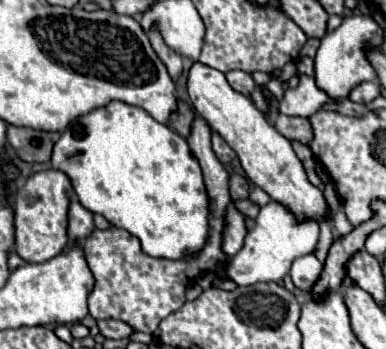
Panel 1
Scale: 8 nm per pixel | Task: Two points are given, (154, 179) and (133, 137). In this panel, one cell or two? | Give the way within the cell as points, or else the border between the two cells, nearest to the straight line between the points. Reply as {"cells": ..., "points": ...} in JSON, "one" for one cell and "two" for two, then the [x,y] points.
{"cells":"one","points":[[153,180]]}

